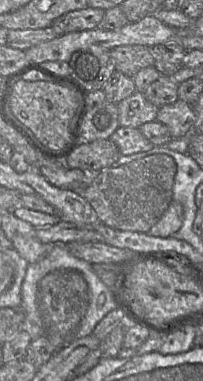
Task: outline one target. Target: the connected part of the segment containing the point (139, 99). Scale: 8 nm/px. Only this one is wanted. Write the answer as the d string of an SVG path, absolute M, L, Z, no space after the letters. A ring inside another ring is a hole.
M140 91L123 99L118 106L119 124L123 127L138 128L144 123L155 121L158 107L150 103Z

